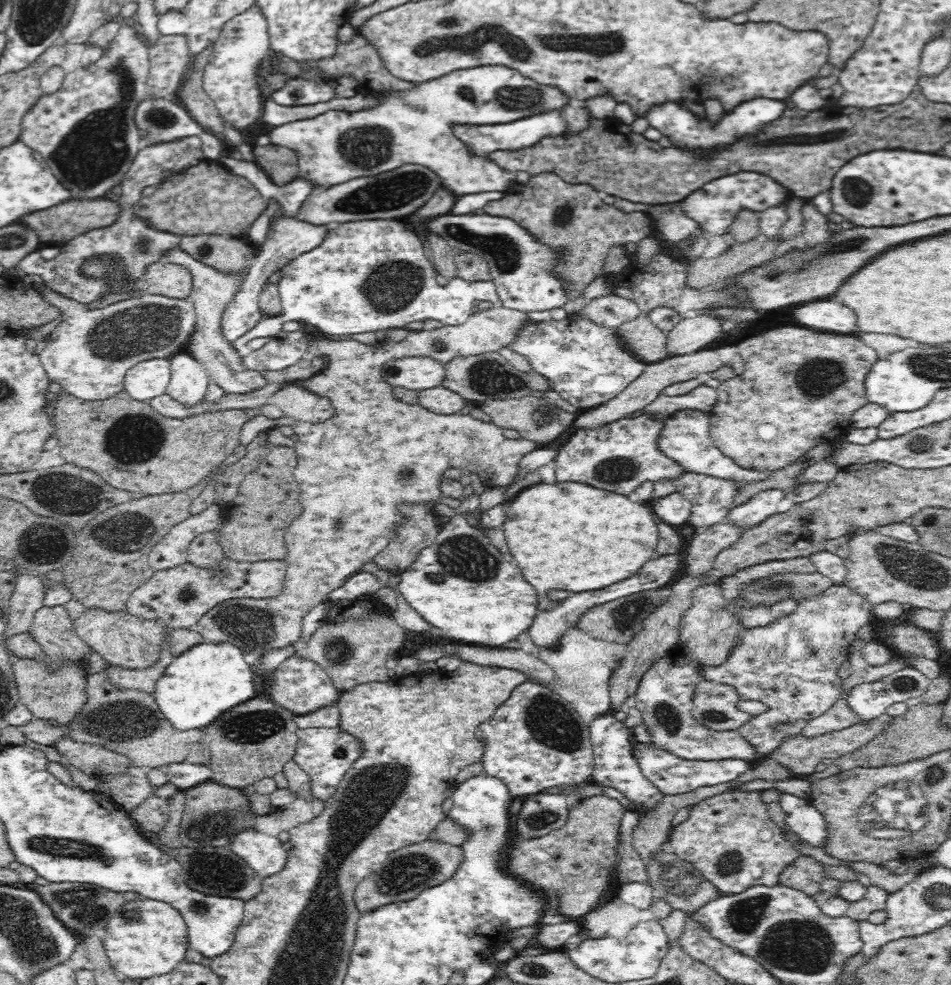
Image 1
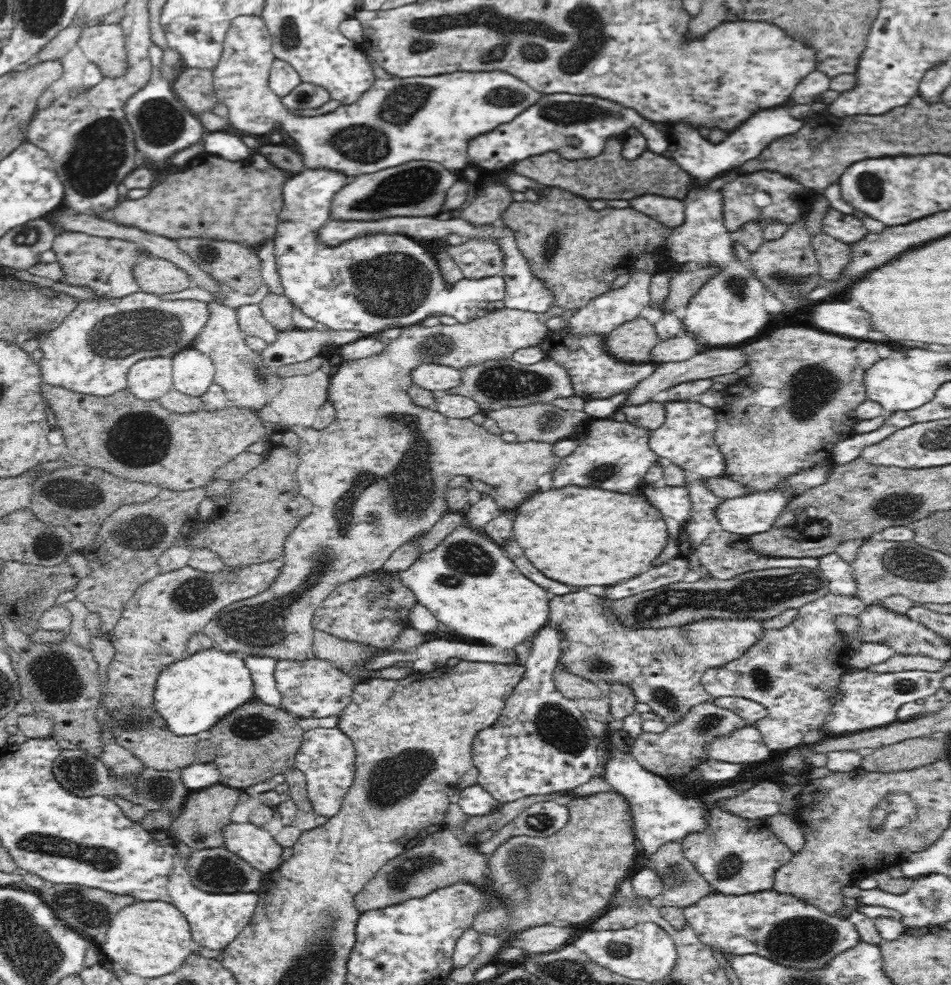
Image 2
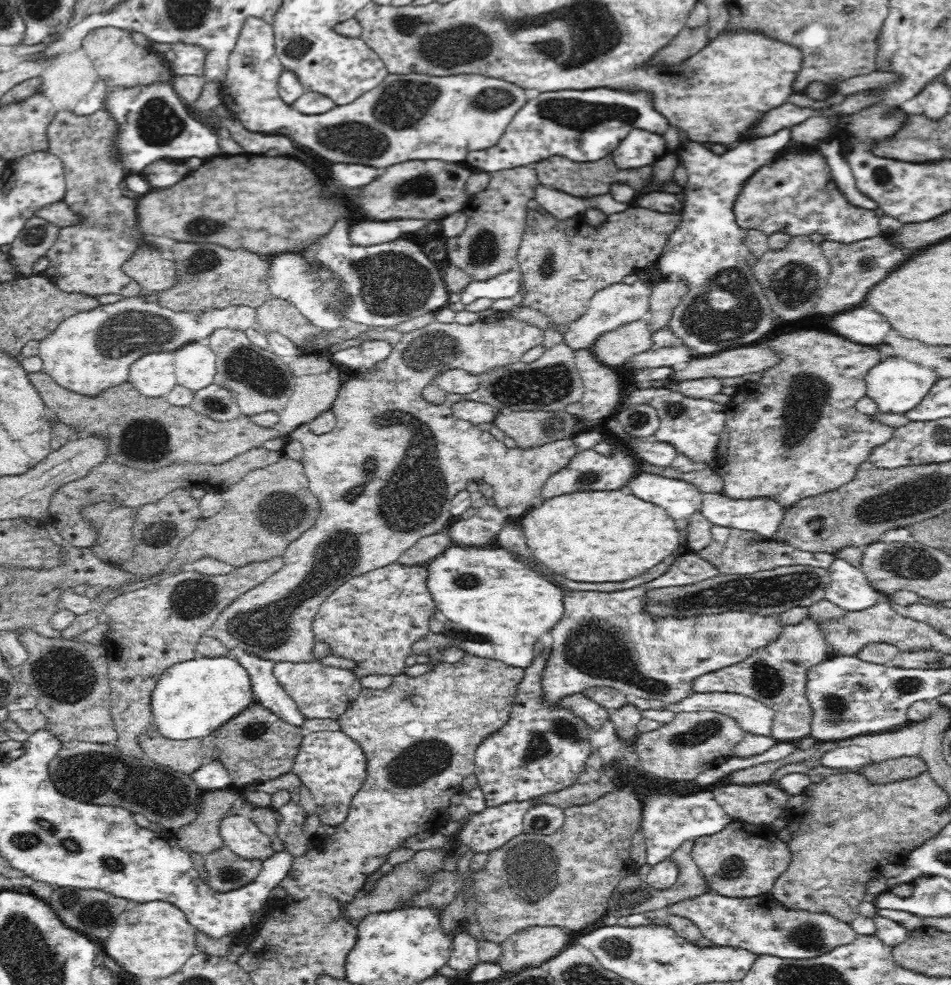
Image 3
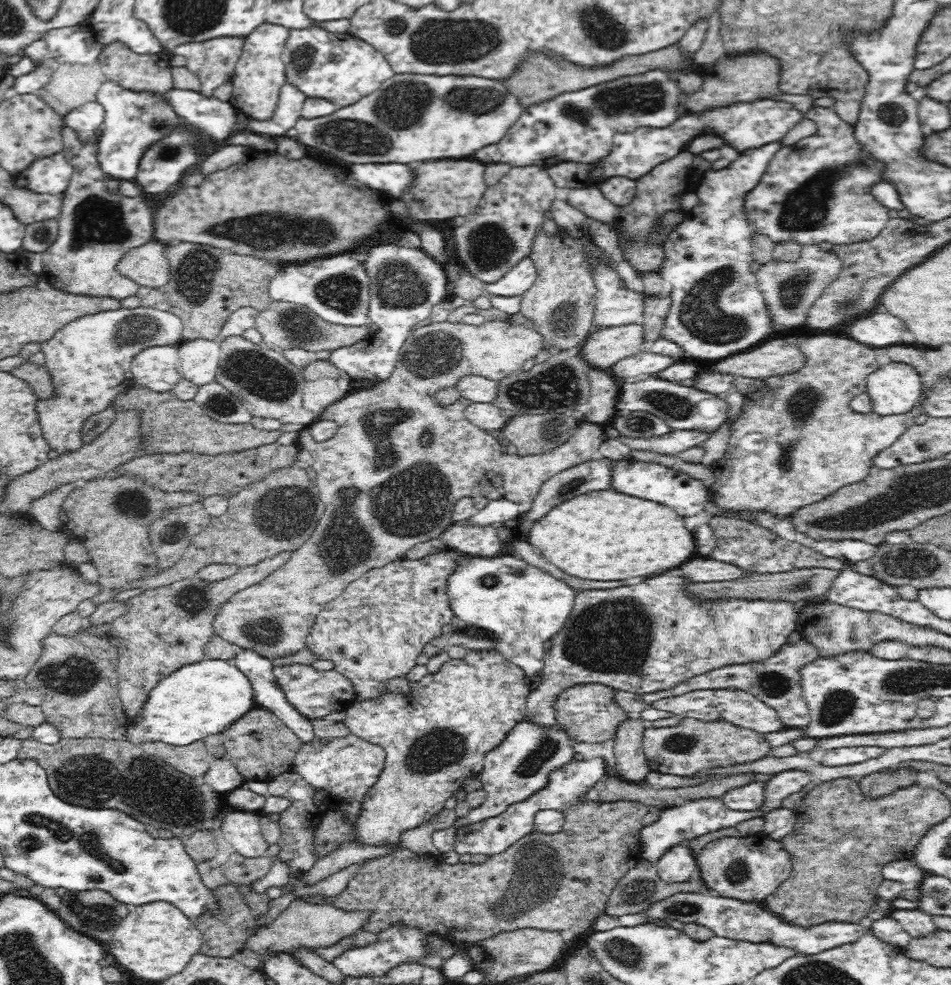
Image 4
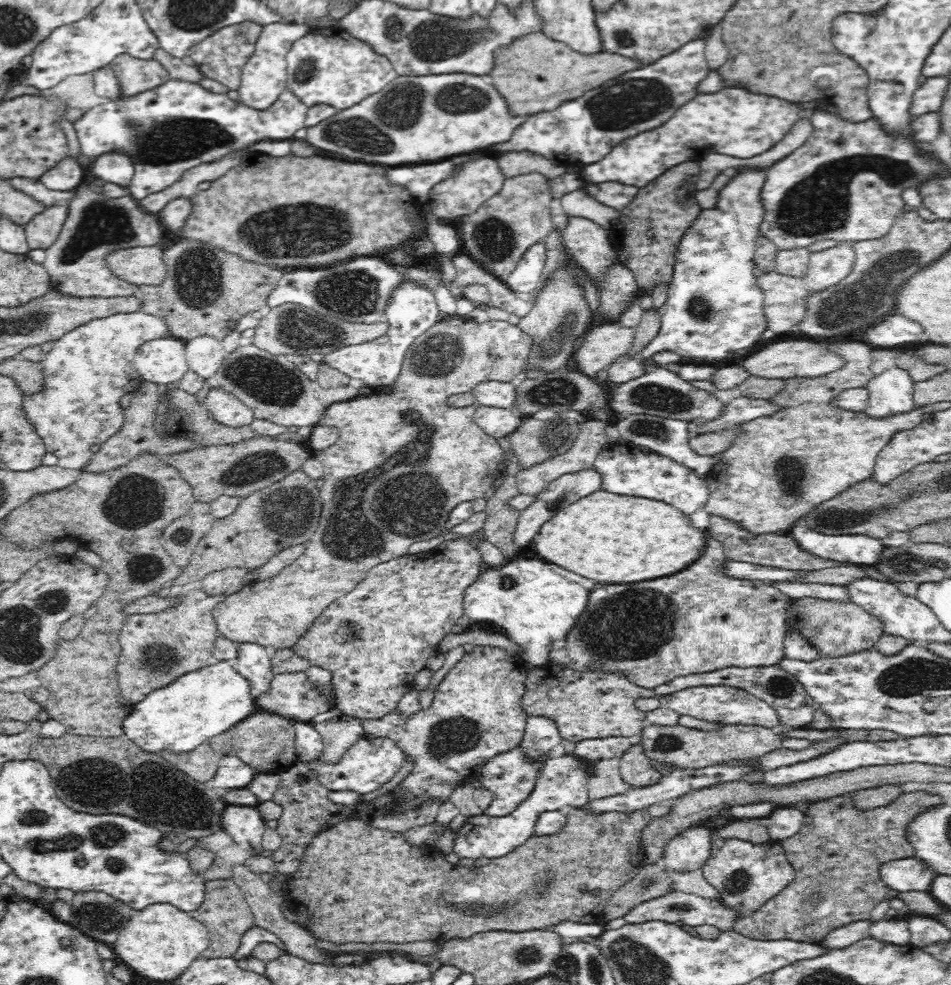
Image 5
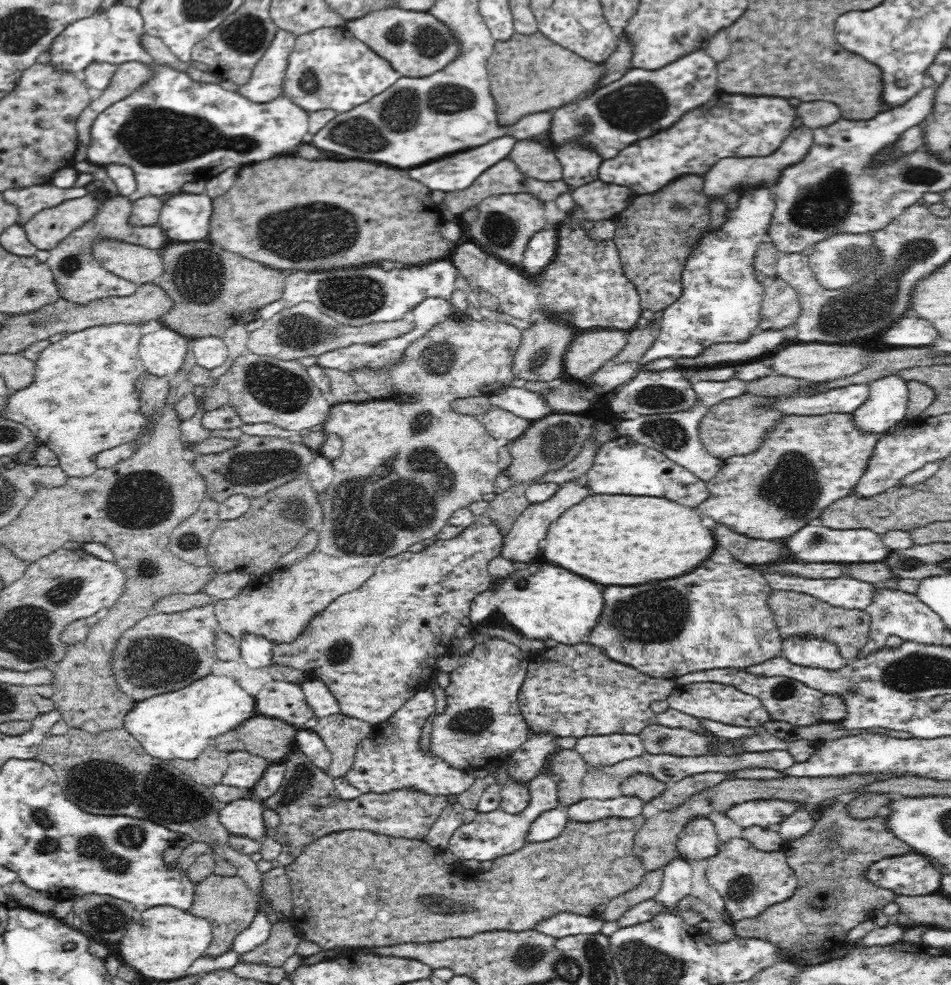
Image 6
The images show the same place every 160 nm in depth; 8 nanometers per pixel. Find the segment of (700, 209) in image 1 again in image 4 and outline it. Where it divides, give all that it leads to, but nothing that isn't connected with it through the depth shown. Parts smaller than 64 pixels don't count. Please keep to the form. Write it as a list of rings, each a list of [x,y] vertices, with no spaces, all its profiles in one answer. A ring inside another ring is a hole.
[[[812,106],[804,116],[816,123],[816,134],[774,154],[774,162],[770,162],[758,186],[746,195],[744,210],[747,222],[757,230],[757,234],[769,237],[776,245],[797,243],[804,246],[821,242],[845,245],[877,238],[891,220],[891,210],[871,193],[872,187],[879,183],[878,170],[882,170],[882,164],[862,158],[862,150],[854,146],[851,124],[842,120],[833,108]]]

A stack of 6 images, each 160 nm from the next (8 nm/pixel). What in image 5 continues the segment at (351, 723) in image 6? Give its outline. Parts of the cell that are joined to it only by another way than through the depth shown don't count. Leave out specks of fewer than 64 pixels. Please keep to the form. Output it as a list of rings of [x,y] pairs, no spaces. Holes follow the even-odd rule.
[[[346,714],[312,726],[323,738],[322,759],[326,763],[339,763],[350,746],[365,734],[362,720]]]

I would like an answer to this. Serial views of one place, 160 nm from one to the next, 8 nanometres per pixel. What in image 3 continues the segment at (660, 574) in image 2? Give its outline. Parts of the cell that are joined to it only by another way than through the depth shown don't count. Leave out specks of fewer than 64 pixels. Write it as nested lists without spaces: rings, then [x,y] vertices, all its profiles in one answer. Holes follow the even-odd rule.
[[[686,551],[670,566],[670,570],[664,576],[651,580],[647,586],[657,589],[672,585],[689,585],[715,577],[718,574],[722,574],[722,572],[719,572],[705,558],[698,556],[696,552]]]

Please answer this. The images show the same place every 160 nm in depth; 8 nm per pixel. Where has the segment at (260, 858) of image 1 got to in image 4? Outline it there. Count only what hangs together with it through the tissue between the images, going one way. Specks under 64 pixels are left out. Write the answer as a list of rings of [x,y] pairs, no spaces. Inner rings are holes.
[[[230,810],[222,820],[220,832],[239,855],[258,858],[266,854],[269,844],[262,837],[260,814],[257,812]]]

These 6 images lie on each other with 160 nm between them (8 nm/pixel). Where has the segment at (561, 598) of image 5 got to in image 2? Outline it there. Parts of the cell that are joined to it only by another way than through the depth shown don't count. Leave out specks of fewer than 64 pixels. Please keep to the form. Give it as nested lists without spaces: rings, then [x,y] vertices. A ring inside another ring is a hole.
[[[465,519],[434,550],[424,552],[408,570],[392,571],[391,575],[395,580],[401,580],[415,594],[419,603],[452,632],[478,638],[480,644],[492,644],[480,646],[448,642],[446,639],[426,641],[406,652],[405,660],[412,662],[414,672],[429,673],[444,666],[450,658],[516,665],[519,659],[514,647],[549,623],[551,598],[548,598],[548,592],[518,572],[505,549],[483,532],[472,530]],[[486,580],[490,586],[484,586]]]

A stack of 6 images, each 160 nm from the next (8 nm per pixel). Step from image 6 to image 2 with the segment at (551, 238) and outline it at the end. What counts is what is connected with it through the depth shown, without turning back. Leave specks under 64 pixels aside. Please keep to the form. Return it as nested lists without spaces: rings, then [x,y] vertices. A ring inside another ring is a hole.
[[[304,170],[302,174],[294,176],[292,180],[288,180],[288,182],[284,184],[283,201],[286,206],[284,206],[284,210],[282,210],[282,214],[280,214],[280,220],[282,220],[282,222],[278,225],[276,240],[273,240],[272,242],[275,249],[275,263],[280,277],[280,284],[294,308],[300,308],[304,314],[307,314],[307,316],[314,320],[320,327],[332,330],[362,330],[363,332],[374,334],[382,330],[388,330],[388,328],[403,328],[409,327],[410,325],[418,325],[424,320],[424,318],[439,314],[448,314],[448,316],[454,316],[454,318],[460,323],[467,323],[481,314],[478,309],[478,303],[482,302],[482,300],[486,300],[486,302],[503,300],[506,287],[506,281],[504,281],[503,276],[497,275],[480,279],[468,279],[464,277],[463,280],[460,280],[460,282],[455,285],[446,286],[434,257],[426,252],[416,240],[406,237],[405,235],[385,234],[384,232],[378,234],[378,232],[376,232],[376,234],[371,233],[366,234],[366,236],[347,239],[346,242],[339,243],[338,246],[330,246],[322,243],[322,241],[320,241],[320,229],[322,229],[322,226],[324,226],[328,220],[332,220],[332,218],[330,218],[330,198],[332,198],[342,186],[346,186],[346,182],[350,182],[350,178],[342,178],[342,172],[334,174],[334,170]]]

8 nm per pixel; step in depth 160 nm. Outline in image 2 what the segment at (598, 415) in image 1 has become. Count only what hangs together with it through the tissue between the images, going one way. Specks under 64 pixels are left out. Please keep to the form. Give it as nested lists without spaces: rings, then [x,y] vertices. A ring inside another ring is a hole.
[[[734,346],[716,347],[709,352],[696,354],[694,357],[682,362],[667,362],[656,364],[654,372],[648,377],[643,379],[642,382],[636,384],[636,390],[632,390],[632,394],[628,396],[630,406],[640,406],[650,402],[650,398],[658,392],[664,392],[668,388],[672,388],[682,382],[692,382],[698,379],[713,379],[715,376],[722,376],[736,372],[738,368],[745,366],[747,362],[746,354],[742,354],[740,350],[732,350]]]

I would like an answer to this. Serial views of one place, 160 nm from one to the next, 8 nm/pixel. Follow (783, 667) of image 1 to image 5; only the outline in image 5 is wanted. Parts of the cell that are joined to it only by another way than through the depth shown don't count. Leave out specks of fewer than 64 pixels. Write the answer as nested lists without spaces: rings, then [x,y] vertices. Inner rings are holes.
[[[778,665],[742,668],[737,666],[729,666],[725,669],[713,670],[700,674],[688,674],[686,676],[673,678],[672,681],[664,685],[658,686],[654,690],[656,697],[661,695],[673,694],[686,688],[696,686],[732,686],[749,692],[756,698],[760,698],[766,702],[771,708],[774,708],[778,714],[780,727],[784,728],[806,728],[810,722],[814,720],[817,708],[815,702],[807,697],[807,692],[802,683]]]

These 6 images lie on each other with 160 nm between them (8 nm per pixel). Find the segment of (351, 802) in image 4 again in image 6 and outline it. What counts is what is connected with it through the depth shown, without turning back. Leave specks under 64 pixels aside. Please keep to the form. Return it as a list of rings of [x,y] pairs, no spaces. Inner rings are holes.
[[[430,688],[414,694],[392,718],[371,726],[369,736],[357,746],[354,766],[344,776],[362,794],[384,794],[393,790],[413,788],[429,795],[460,794],[468,790],[478,777],[471,770],[454,769],[431,755],[431,747],[423,752],[419,740],[427,719],[436,714],[436,693]]]

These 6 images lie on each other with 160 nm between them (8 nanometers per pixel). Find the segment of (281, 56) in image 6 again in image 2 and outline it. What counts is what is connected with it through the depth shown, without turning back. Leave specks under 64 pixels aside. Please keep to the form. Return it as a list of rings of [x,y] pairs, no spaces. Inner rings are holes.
[[[242,15],[236,17],[228,32],[226,33],[223,51],[222,51],[221,61],[216,65],[216,68],[213,70],[213,87],[215,88],[215,93],[217,100],[226,104],[228,107],[228,119],[234,128],[238,130],[245,131],[249,134],[254,135],[265,135],[270,132],[273,128],[280,128],[294,144],[296,144],[296,152],[302,154],[302,160],[308,168],[330,168],[330,170],[342,170],[346,176],[358,176],[358,174],[372,174],[378,172],[379,170],[384,170],[385,168],[392,168],[394,166],[400,166],[406,164],[406,162],[412,161],[426,161],[432,160],[432,162],[438,162],[444,164],[448,170],[460,170],[460,168],[466,168],[468,164],[468,154],[466,154],[466,148],[468,148],[468,142],[470,138],[476,138],[478,134],[482,132],[490,132],[494,130],[495,127],[500,126],[501,124],[506,124],[507,122],[512,122],[514,117],[517,117],[523,110],[526,110],[528,106],[536,104],[542,94],[541,91],[534,90],[533,87],[528,86],[524,81],[519,79],[515,75],[506,73],[506,71],[488,71],[488,72],[470,72],[458,71],[456,74],[441,74],[436,76],[429,77],[408,77],[400,78],[396,76],[390,76],[389,78],[376,79],[374,84],[356,101],[349,105],[341,104],[328,112],[328,114],[320,114],[318,116],[300,116],[296,111],[292,111],[286,106],[283,105],[282,99],[277,94],[274,94],[274,91],[269,87],[269,74],[272,63],[274,62],[275,54],[272,50],[272,38],[269,30],[267,29],[264,19],[260,16],[248,16]]]

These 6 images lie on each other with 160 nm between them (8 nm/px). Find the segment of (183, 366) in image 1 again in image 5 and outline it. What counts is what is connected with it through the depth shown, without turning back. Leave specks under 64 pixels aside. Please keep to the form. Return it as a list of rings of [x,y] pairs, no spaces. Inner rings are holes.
[[[206,335],[185,341],[185,344],[189,369],[204,379],[213,378],[227,355],[220,339]]]

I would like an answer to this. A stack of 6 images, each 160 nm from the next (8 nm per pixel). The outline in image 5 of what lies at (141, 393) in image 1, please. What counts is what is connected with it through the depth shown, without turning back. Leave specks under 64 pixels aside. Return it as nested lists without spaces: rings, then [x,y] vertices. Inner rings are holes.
[[[170,335],[147,341],[132,362],[138,376],[163,387],[176,383],[189,370],[185,346],[183,339]]]

